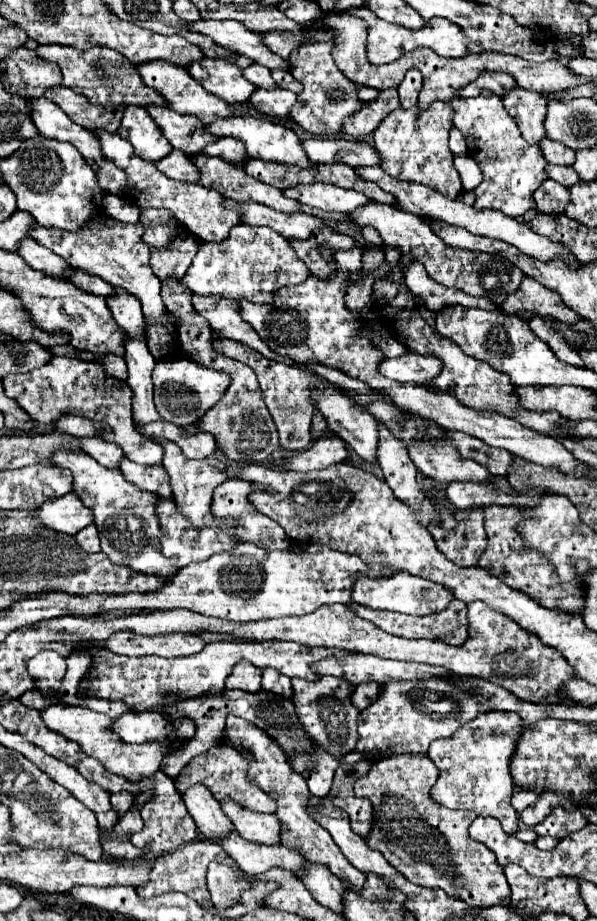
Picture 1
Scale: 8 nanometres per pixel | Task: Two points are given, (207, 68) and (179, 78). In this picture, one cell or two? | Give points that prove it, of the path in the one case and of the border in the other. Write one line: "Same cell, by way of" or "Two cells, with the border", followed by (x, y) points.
Two cells, with the border (187, 68), (188, 73), (206, 91), (220, 97), (227, 104), (235, 106)

